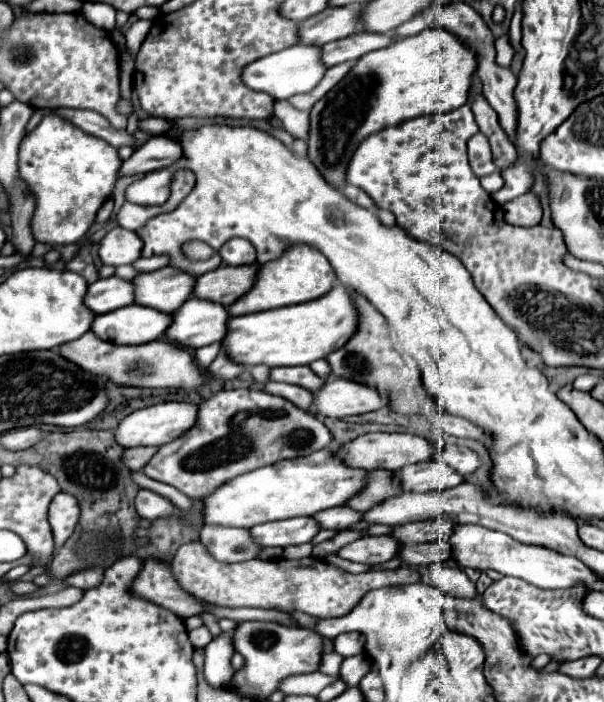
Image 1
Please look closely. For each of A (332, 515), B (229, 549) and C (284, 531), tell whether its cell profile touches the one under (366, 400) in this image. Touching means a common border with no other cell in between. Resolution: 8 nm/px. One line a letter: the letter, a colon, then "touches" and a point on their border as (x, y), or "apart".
A: apart
B: apart
C: apart

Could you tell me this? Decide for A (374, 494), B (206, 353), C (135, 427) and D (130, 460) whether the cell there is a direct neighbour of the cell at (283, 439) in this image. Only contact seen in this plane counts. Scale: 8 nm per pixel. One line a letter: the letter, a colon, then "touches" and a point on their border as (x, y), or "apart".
A: apart
B: apart
C: touches (184, 431)
D: touches (150, 459)

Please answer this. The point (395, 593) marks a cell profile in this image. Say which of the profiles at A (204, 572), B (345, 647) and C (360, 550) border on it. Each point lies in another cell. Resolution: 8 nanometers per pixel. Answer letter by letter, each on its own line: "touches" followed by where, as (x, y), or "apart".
A: touches (364, 596)
B: touches (348, 632)
C: apart

